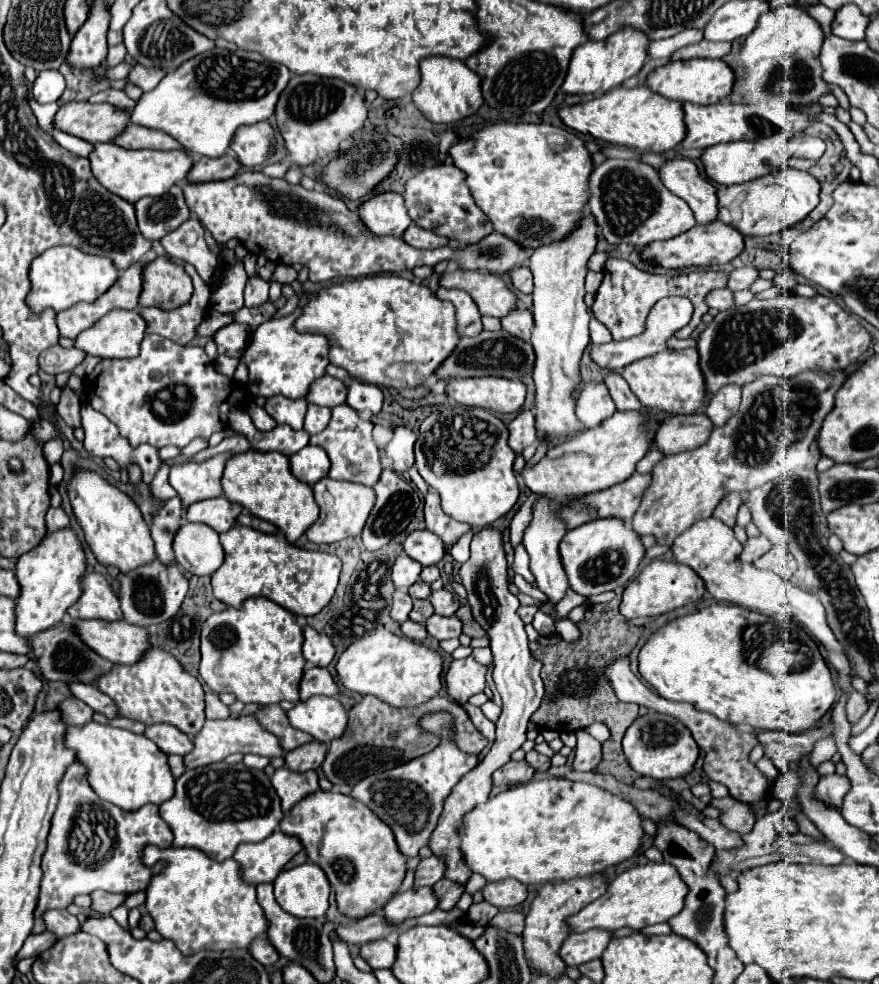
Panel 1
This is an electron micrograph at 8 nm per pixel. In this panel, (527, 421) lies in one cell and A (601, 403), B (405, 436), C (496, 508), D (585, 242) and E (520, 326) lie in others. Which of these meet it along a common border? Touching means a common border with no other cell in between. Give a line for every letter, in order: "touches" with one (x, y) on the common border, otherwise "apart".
A: apart
B: apart
C: touches (507, 440)
D: touches (534, 422)
E: apart

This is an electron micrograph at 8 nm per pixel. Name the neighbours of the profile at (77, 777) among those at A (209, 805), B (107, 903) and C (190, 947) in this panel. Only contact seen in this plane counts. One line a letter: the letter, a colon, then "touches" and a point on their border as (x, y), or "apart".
A: touches (166, 824)
B: touches (108, 891)
C: touches (149, 844)

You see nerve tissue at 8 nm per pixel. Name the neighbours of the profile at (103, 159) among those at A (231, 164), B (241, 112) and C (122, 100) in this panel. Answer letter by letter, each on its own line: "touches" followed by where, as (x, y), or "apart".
A: touches (189, 168)
B: touches (189, 154)
C: apart

